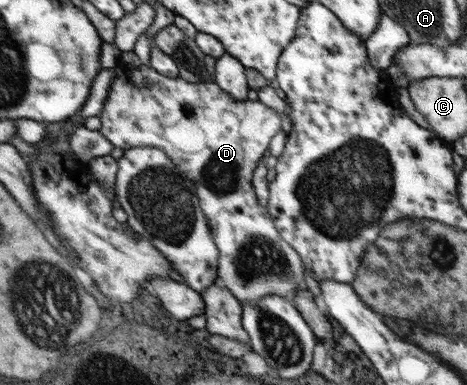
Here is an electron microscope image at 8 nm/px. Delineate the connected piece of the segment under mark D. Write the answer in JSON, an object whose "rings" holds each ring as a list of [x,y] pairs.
{"rings":[[[119,61],[113,69],[113,74],[116,76],[113,77],[108,98],[97,116],[101,136],[122,151],[137,146],[159,148],[172,159],[175,166],[180,167],[180,170],[193,180],[196,184],[196,197],[210,227],[209,232],[220,251],[217,278],[235,300],[240,304],[255,304],[263,297],[275,295],[292,303],[297,290],[306,288],[303,262],[300,255],[281,238],[273,219],[261,205],[252,186],[252,174],[256,170],[257,162],[267,150],[267,144],[273,138],[273,134],[279,132],[279,112],[259,104],[259,101],[246,99],[237,102],[235,98],[229,98],[229,94],[225,94],[215,82],[185,82],[185,79],[178,76],[171,78],[162,75],[149,65],[129,68]]]}

